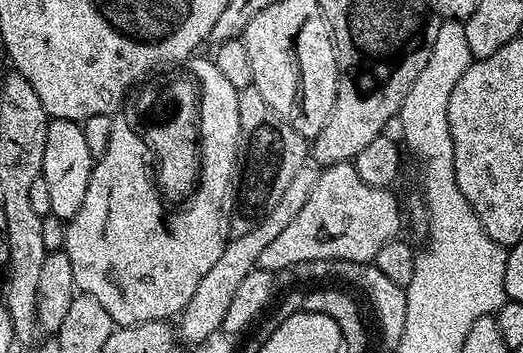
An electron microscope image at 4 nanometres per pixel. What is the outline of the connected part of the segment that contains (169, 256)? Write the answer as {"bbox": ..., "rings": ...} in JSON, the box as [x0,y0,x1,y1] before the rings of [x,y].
{"bbox":[61,58,241,326],"rings":[[[211,58],[197,61],[193,76],[199,85],[199,120],[205,125],[199,130],[199,184],[190,200],[180,207],[183,209],[172,214],[171,232],[167,232],[167,220],[163,217],[165,200],[157,187],[157,172],[149,146],[131,129],[129,121],[122,118],[113,119],[108,148],[94,161],[81,210],[77,210],[72,220],[65,224],[67,233],[61,248],[73,266],[76,289],[84,296],[97,298],[117,326],[144,324],[150,320],[170,321],[178,317],[189,298],[193,298],[201,278],[205,278],[217,258],[221,258],[221,250],[225,250],[229,239],[227,191],[230,188],[232,191],[237,161],[241,156],[237,118],[239,89],[224,78]]]}

